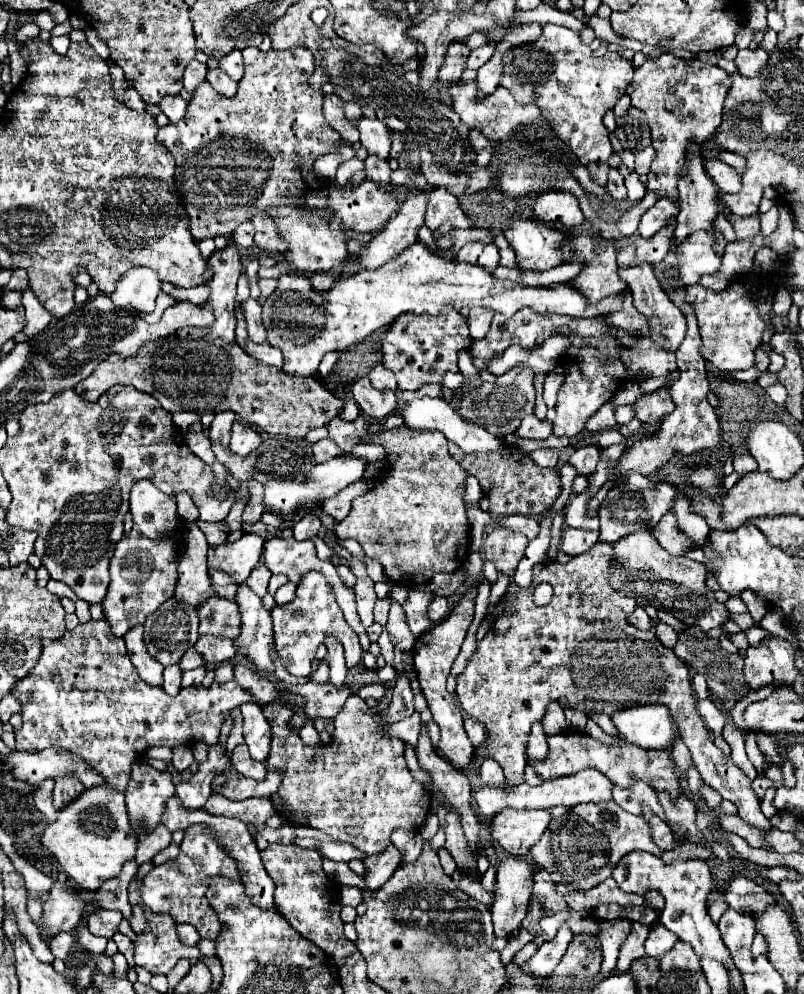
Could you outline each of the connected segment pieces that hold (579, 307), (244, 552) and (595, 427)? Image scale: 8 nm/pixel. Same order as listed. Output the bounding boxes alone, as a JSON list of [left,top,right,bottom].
[[262,243,624,377],[208,535,264,583],[586,401,618,433]]

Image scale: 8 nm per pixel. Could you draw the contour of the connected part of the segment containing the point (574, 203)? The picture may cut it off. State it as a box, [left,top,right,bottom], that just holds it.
[534,191,584,227]

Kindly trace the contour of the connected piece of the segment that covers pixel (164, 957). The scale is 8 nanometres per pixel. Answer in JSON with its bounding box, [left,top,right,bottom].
[128,875,200,975]

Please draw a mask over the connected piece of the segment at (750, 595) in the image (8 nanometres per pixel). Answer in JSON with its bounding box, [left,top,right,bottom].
[740,589,766,623]

